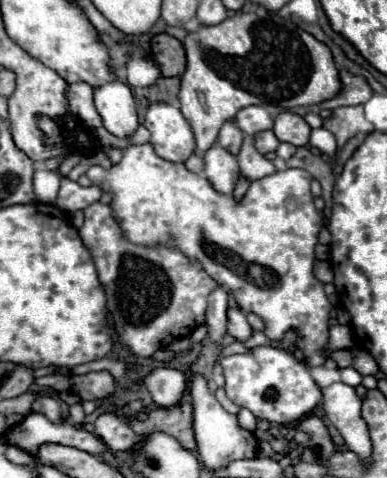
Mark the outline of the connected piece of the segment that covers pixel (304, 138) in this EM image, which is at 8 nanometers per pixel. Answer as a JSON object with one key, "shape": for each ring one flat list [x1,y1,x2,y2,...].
{"shape":[[281,112,275,118,273,132,281,142,289,142,293,146,307,146,309,144,309,124,293,112]]}

